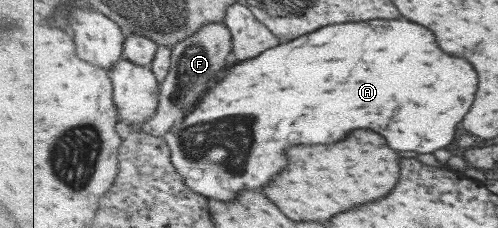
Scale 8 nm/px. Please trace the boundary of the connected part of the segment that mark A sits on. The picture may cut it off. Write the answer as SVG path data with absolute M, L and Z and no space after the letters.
M375 20L375 22L333 24L333 26L323 26L323 30L317 30L315 34L309 34L309 36L305 34L303 38L297 38L293 42L279 44L279 46L275 46L275 48L259 54L257 58L239 62L237 66L227 64L223 68L219 79L211 88L209 88L209 85L207 86L207 92L201 94L201 99L196 106L183 121L171 128L166 134L165 139L171 147L172 162L175 164L175 168L186 179L187 186L191 190L195 190L197 194L203 194L203 196L210 200L233 202L233 200L237 200L239 192L243 192L243 190L263 190L263 188L267 188L273 182L273 178L279 172L287 170L287 166L289 166L287 148L299 146L299 144L305 144L305 146L313 146L313 144L335 144L335 142L345 140L353 130L359 130L359 128L371 128L371 130L383 134L387 138L389 146L395 148L395 150L399 150L399 152L411 150L411 152L431 154L431 152L435 152L439 148L445 148L445 146L449 146L455 140L457 124L465 118L465 114L471 110L471 106L473 106L473 102L477 98L477 82L479 80L477 80L475 68L467 60L455 58L455 56L449 56L447 52L443 52L439 48L439 44L437 44L435 34L429 28L421 26L421 24L413 24L413 22L407 22L407 20Z

